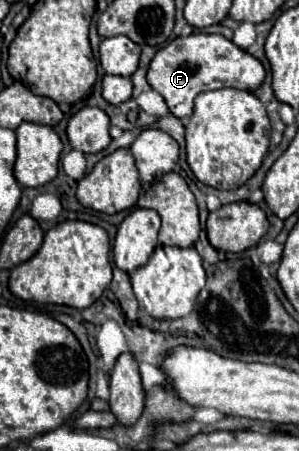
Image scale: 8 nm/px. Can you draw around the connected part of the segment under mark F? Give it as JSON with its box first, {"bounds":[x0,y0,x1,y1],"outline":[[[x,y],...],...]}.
{"bounds":[147,33,265,119],"outline":[[[193,33],[189,37],[177,37],[169,45],[165,45],[157,55],[151,59],[147,81],[149,85],[167,99],[169,111],[183,119],[193,113],[193,99],[201,91],[221,89],[221,87],[235,87],[245,91],[255,91],[265,79],[263,65],[249,55],[247,51],[239,49],[233,41],[225,39],[223,35],[209,35],[209,33]]]}

